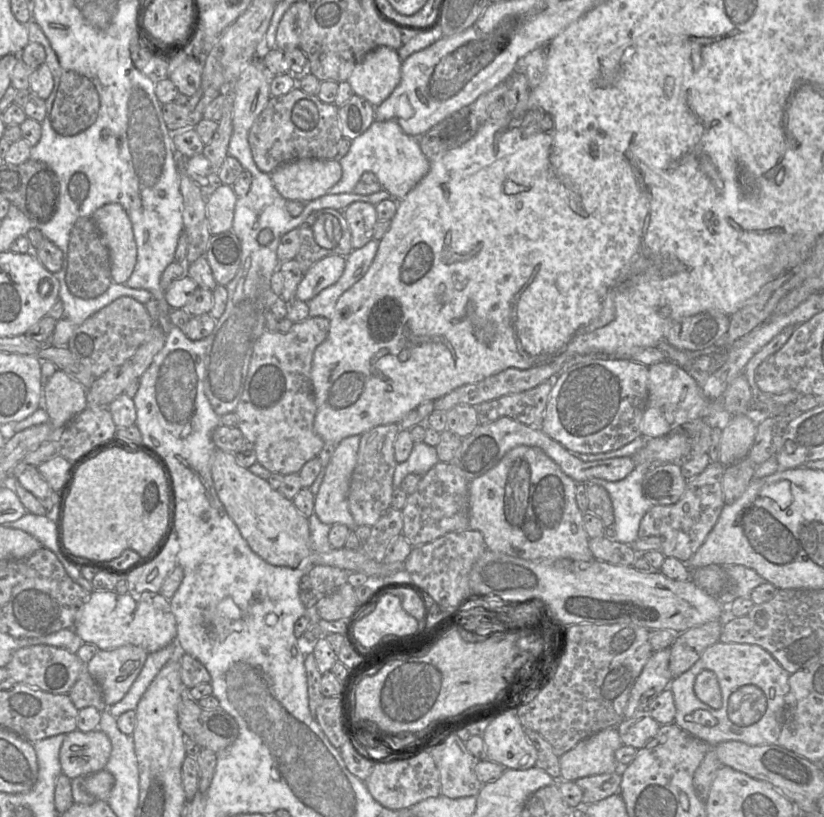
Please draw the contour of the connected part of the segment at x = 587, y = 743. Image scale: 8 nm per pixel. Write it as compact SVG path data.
M608 727L579 741L559 757L561 778L579 778L620 770L615 751L623 745L617 727Z

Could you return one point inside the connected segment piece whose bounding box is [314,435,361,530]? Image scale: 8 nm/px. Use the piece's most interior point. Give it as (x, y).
(331, 506)

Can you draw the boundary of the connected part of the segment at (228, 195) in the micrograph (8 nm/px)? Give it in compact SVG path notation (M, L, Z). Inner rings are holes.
M220 184L206 200L208 229L211 235L232 229L237 198L232 185Z

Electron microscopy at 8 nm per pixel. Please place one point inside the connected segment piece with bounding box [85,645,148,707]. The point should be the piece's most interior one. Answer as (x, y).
(115, 670)

